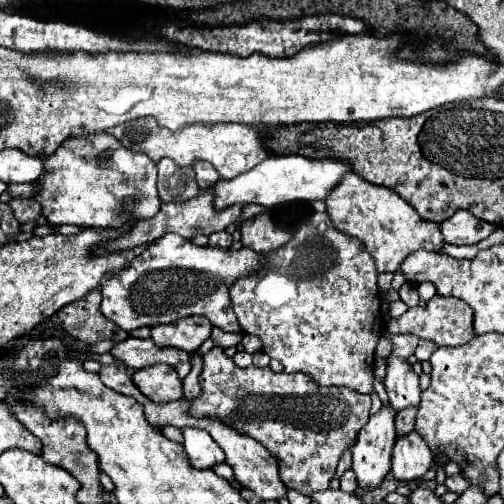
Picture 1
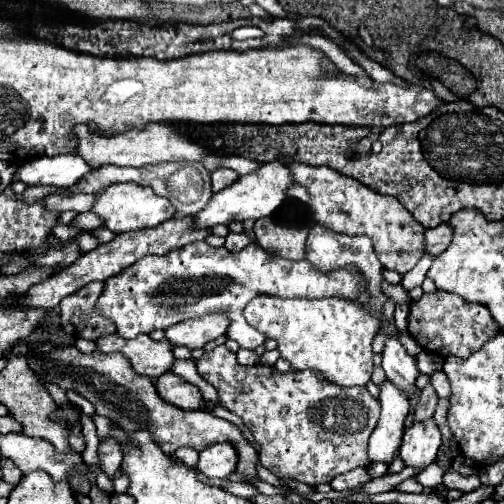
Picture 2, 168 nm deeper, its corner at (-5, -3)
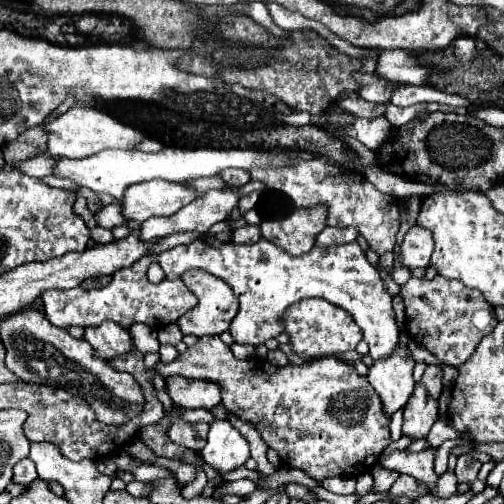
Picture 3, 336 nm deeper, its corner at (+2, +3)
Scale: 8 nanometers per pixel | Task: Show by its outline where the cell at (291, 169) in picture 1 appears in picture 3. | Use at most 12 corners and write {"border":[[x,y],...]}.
{"border":[[209,190],[169,218],[149,218],[139,240],[209,232],[227,220],[239,196]]}

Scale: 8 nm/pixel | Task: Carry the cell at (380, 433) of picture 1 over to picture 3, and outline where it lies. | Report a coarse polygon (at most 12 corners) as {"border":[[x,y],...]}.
{"border":[[397,344],[375,360],[367,380],[387,414],[413,394],[415,360]]}

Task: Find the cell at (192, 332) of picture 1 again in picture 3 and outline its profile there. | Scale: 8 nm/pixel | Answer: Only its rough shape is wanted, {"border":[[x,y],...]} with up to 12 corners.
{"border":[[187,270],[183,282],[199,304],[177,322],[201,338],[223,334],[239,300],[223,280]]}

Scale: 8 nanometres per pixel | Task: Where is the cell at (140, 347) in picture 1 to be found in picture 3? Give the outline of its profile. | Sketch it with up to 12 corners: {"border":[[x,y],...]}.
{"border":[[113,320],[85,328],[83,340],[105,360],[133,350]]}

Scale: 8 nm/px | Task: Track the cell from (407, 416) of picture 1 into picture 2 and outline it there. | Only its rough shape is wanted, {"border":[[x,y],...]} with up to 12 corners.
{"border":[[428,386],[420,392],[414,408],[414,422],[432,418],[436,410],[434,388]]}

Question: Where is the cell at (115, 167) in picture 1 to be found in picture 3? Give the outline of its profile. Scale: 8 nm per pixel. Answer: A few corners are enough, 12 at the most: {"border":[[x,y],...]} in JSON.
{"border":[[153,180],[129,186],[123,216],[171,216],[199,194],[187,184]]}

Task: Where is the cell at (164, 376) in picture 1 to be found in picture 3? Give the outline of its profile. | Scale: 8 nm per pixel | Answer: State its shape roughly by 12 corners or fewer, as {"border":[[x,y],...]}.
{"border":[[183,376],[167,380],[177,406],[213,410],[221,386]]}

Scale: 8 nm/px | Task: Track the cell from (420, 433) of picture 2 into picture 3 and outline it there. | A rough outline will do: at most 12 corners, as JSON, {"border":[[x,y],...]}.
{"border":[[421,382],[403,410],[403,434],[425,438],[439,410]]}

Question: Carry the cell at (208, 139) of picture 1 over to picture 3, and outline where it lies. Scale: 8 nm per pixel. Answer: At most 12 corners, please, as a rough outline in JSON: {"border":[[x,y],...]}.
{"border":[[73,106],[45,124],[53,158],[135,148],[143,132]]}

